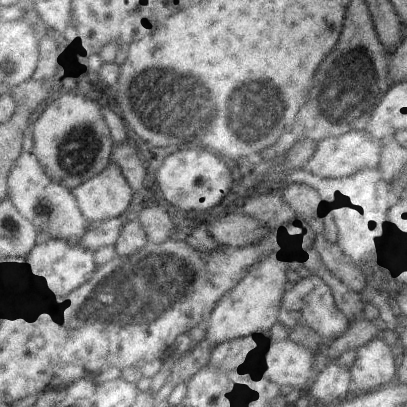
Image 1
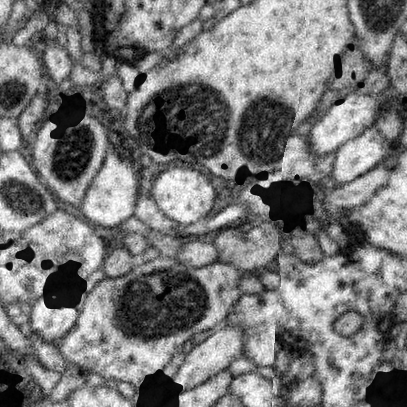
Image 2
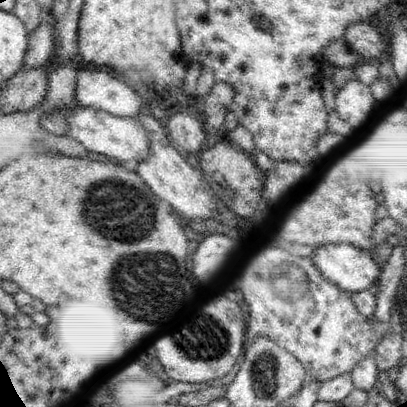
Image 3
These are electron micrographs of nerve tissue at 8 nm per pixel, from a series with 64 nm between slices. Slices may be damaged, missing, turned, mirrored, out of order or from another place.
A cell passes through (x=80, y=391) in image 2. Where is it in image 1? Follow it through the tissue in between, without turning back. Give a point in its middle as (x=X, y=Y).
(x=112, y=399)

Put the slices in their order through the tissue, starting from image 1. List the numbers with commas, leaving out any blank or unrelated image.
1, 2, 3

